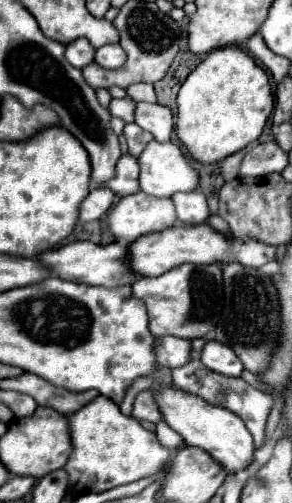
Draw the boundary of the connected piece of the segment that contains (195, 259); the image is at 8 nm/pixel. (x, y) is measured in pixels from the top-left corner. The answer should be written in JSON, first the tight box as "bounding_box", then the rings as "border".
{"bounding_box":[128,223,276,277],"border":[[[208,223],[202,225],[176,225],[166,231],[158,231],[146,237],[140,237],[138,241],[130,243],[128,247],[128,267],[140,275],[158,277],[178,265],[194,263],[194,265],[206,265],[206,263],[242,263],[246,267],[262,267],[264,263],[276,259],[276,247],[264,245],[256,239],[240,241],[236,237],[226,237],[224,233],[212,229]]]}

